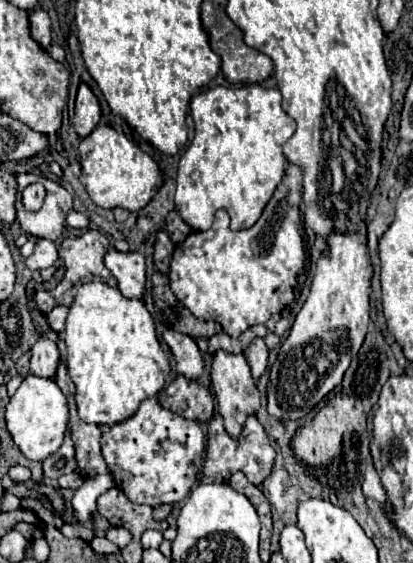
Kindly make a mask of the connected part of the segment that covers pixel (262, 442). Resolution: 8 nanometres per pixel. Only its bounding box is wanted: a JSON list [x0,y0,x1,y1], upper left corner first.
[202,413,276,487]

